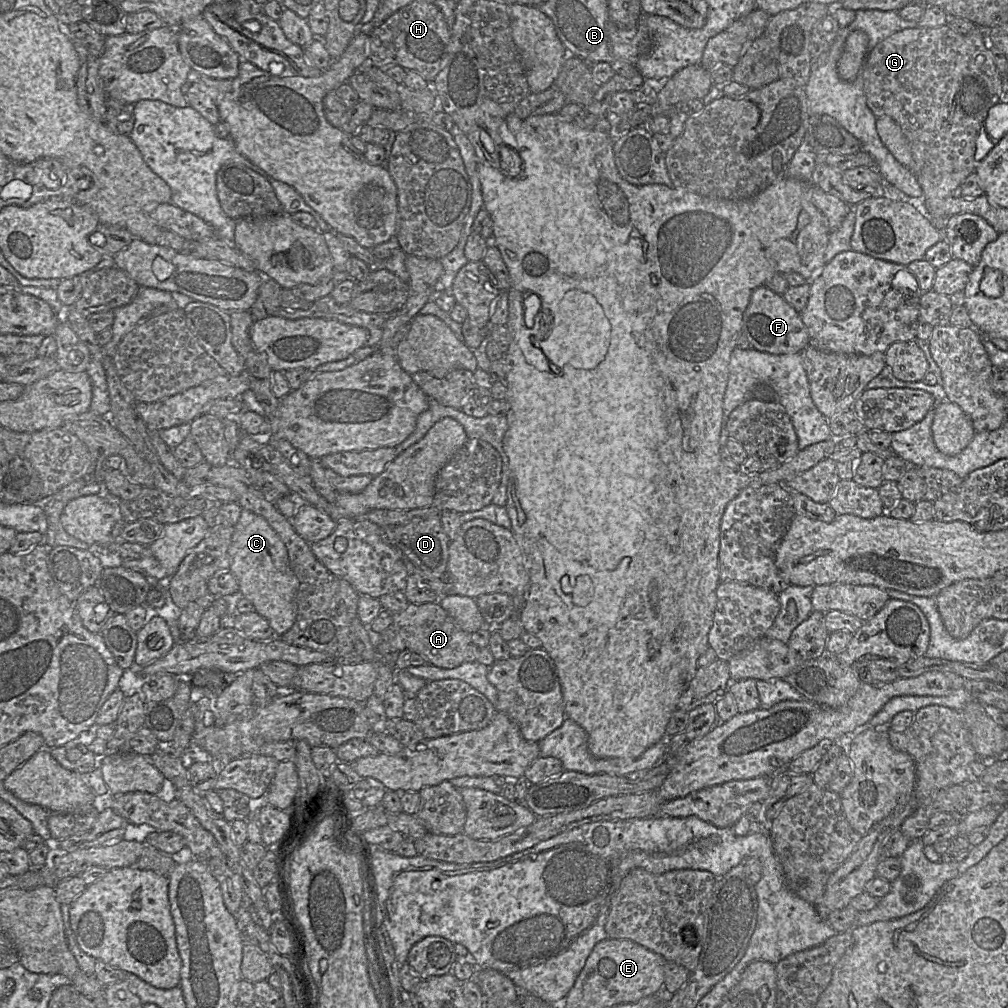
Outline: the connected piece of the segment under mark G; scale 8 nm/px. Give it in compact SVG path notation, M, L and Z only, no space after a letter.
M949 24L935 27L917 27L908 28L898 31L883 41L879 42L867 55L864 61L864 92L867 99L867 105L876 117L884 115L890 116L901 127L912 153L914 160L914 175L923 190L923 200L925 205L925 213L931 219L935 228L943 233L948 218L943 217L943 202L950 196L958 194L958 190L965 178L974 172L976 151L976 140L982 125L988 116L988 111L995 104L1000 102L1000 97L1006 89L1006 81L1004 76L998 71L993 54L989 50L989 42L987 33L979 26L975 26L969 33L960 34L956 32Z

